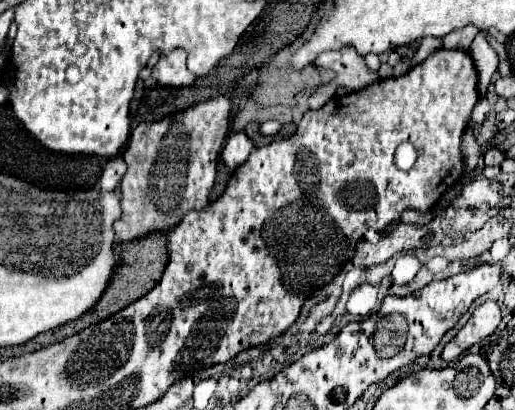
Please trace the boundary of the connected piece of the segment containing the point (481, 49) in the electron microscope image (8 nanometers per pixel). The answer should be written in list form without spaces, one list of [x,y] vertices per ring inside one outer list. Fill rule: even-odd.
[[[477,34],[473,44],[471,44],[471,50],[469,50],[473,62],[475,62],[475,68],[477,68],[477,90],[479,90],[479,96],[485,98],[487,96],[487,90],[489,90],[489,84],[491,84],[491,78],[493,74],[497,72],[497,64],[499,64],[499,58],[497,58],[497,52],[489,46],[485,34]]]

